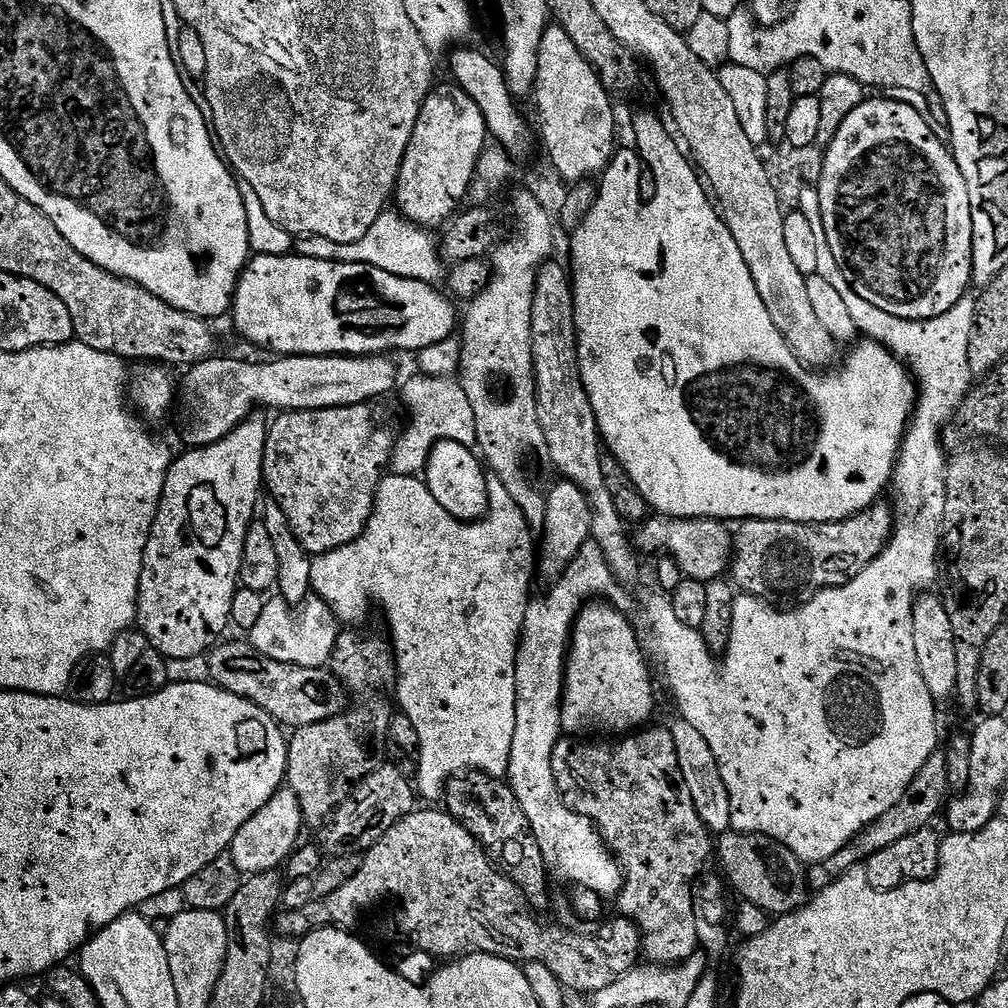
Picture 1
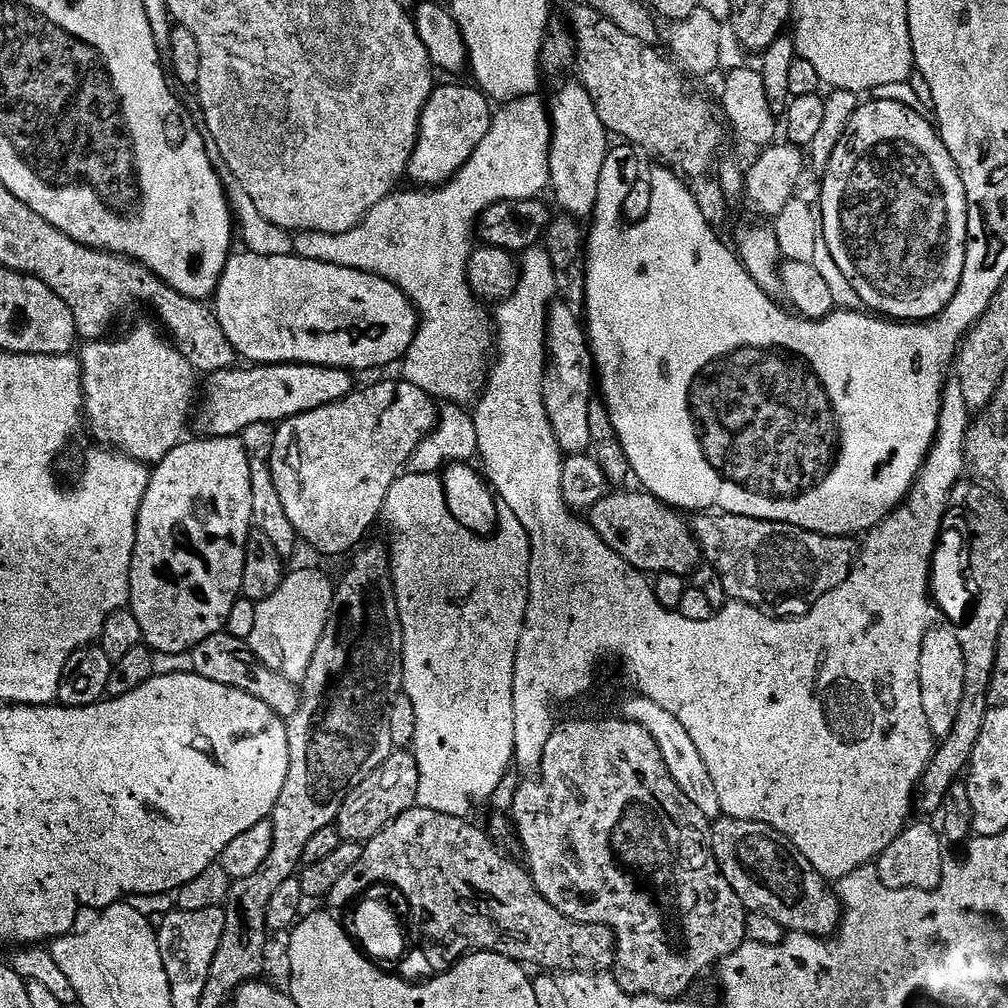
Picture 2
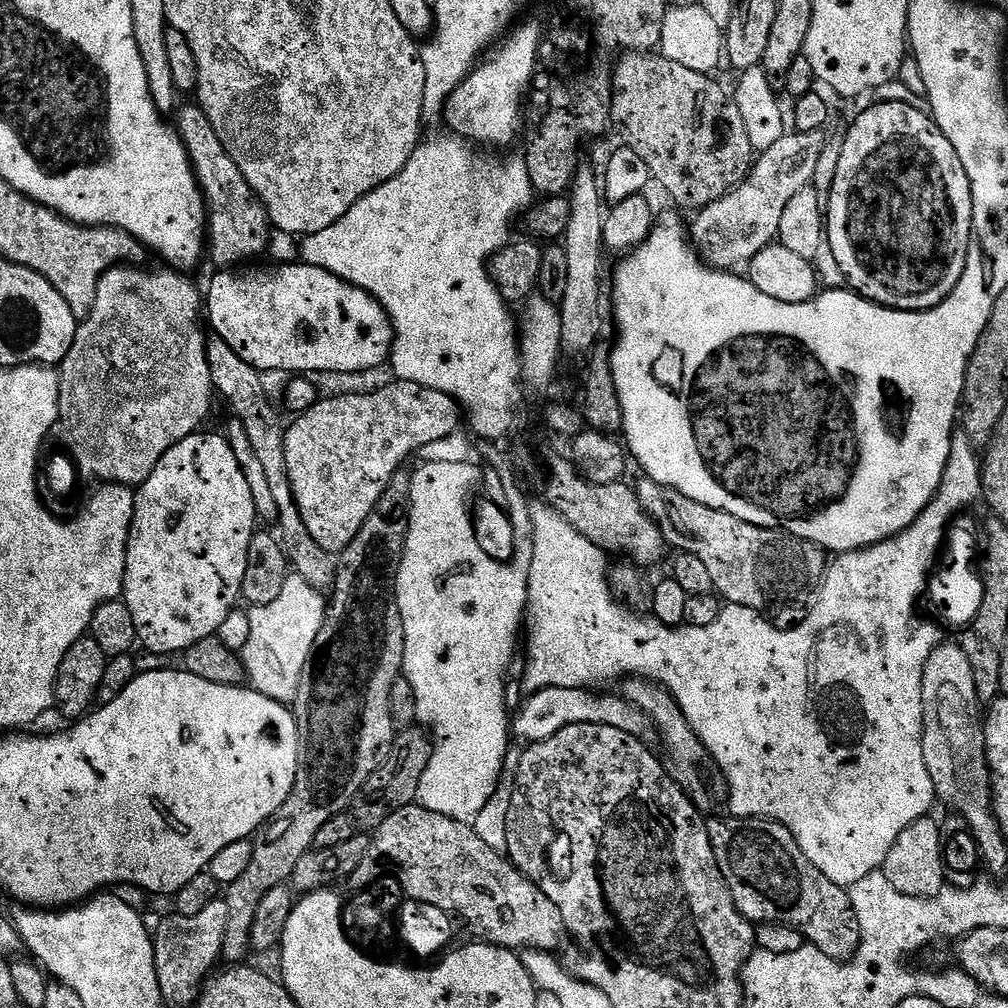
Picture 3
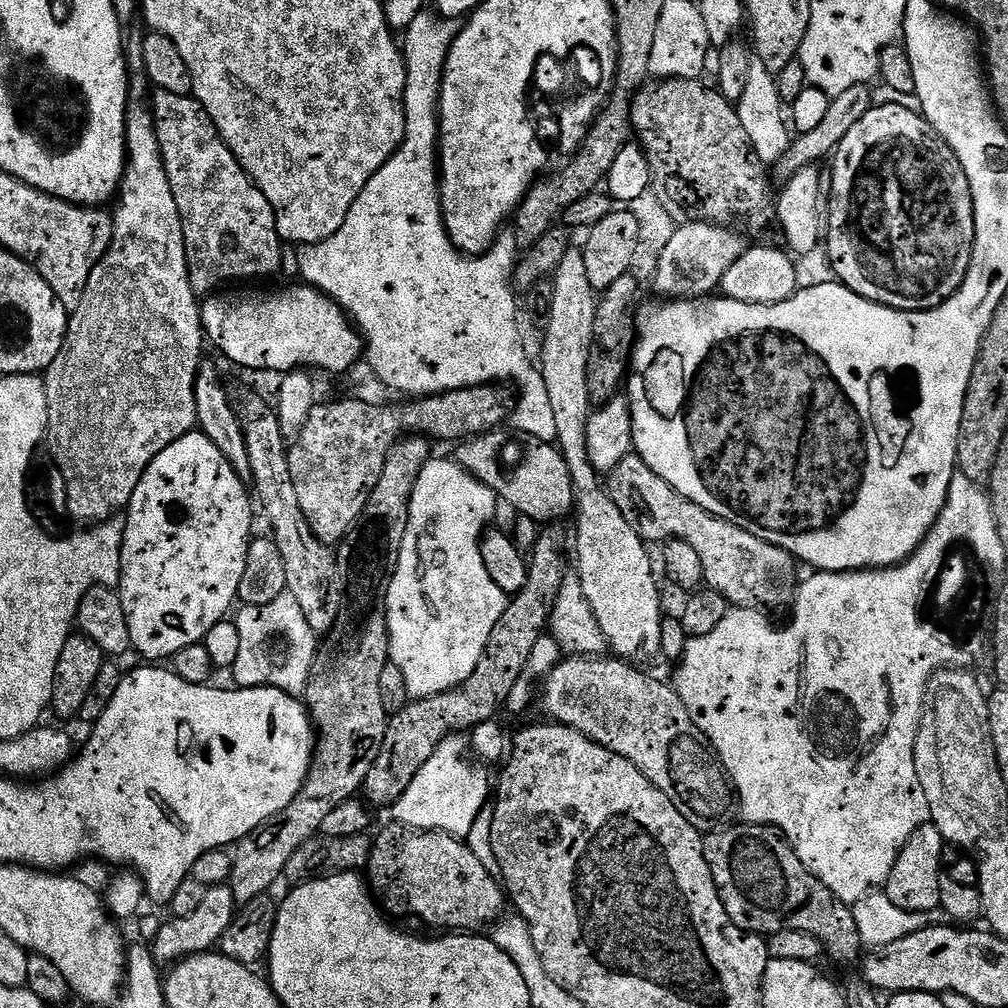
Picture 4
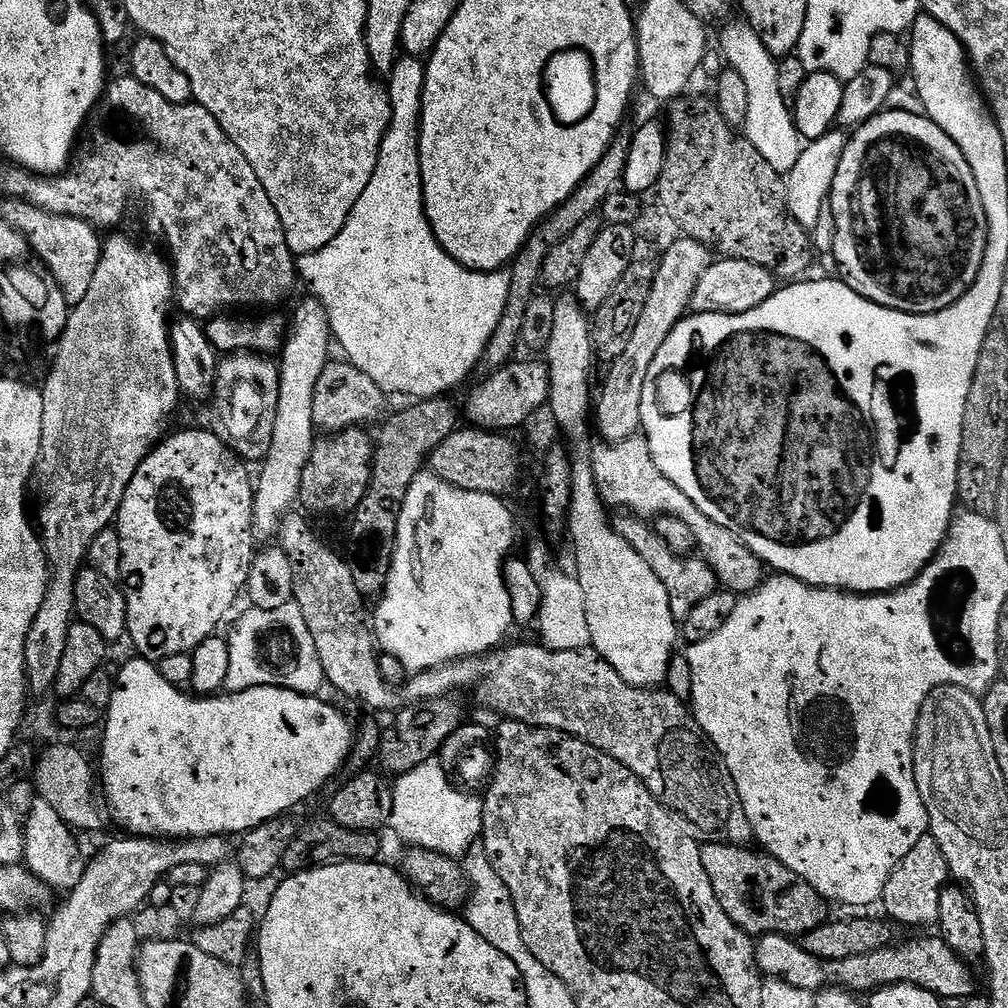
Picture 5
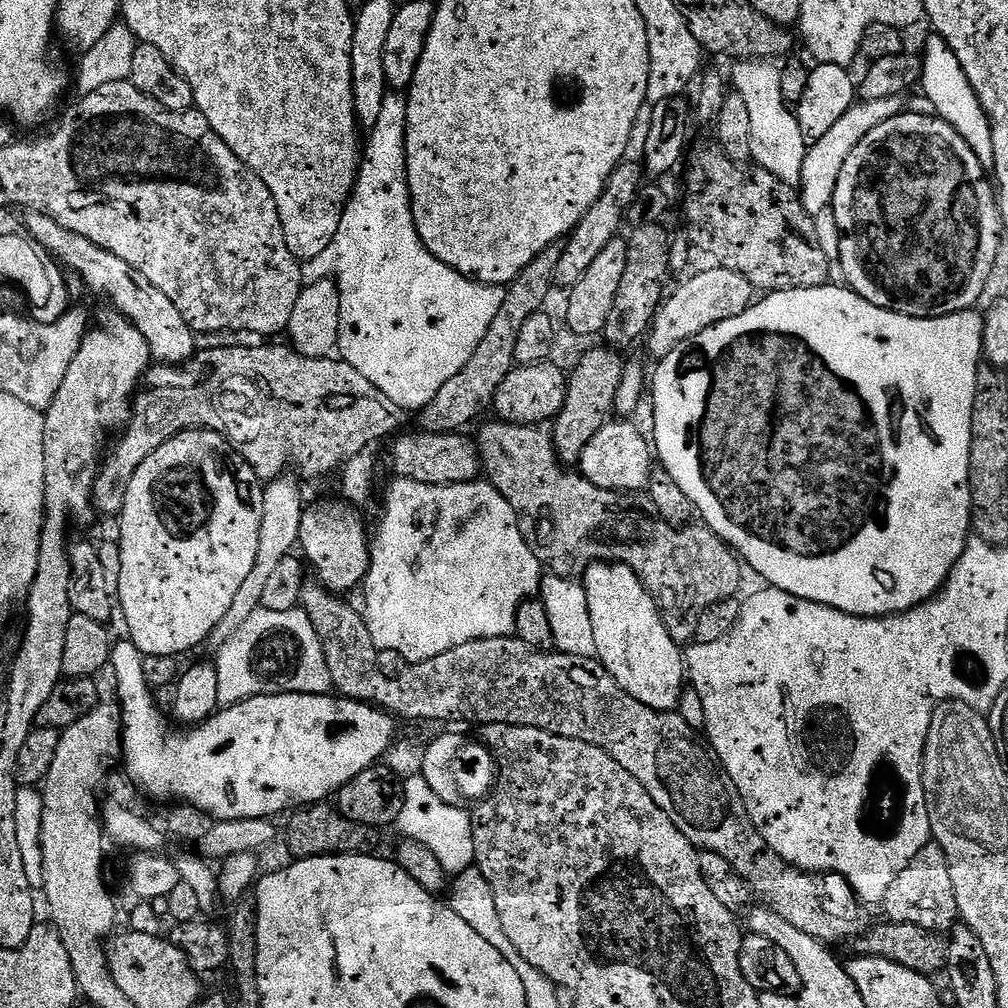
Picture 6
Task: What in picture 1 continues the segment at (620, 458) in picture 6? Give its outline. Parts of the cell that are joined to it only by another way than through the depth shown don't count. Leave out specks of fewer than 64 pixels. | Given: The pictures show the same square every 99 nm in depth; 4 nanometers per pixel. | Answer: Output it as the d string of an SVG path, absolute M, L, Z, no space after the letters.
M877 502L864 512L845 520L807 524L789 520L746 520L735 529L732 542L730 576L741 593L780 606L799 606L816 597L821 588L837 588L850 582L884 549L894 527L894 512L884 502Z

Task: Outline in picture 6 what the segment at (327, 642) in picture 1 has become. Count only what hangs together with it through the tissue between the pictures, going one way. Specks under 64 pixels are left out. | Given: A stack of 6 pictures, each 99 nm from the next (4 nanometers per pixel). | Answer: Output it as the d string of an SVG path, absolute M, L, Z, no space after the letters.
M299 607L290 610L257 608L215 655L218 702L221 706L241 704L255 696L271 696L278 692L323 696L333 691L320 639L310 618Z

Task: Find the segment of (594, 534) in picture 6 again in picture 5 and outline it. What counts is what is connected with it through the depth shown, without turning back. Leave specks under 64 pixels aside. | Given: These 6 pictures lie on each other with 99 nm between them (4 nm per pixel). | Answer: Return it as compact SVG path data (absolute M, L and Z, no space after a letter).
M624 514L621 517L621 520L615 521L614 524L617 534L626 538L626 542L630 542L630 546L634 546L634 550L638 550L638 554L642 554L642 558L646 558L650 570L654 570L654 574L658 574L662 586L666 586L666 594L670 594L670 610L673 618L678 622L683 622L690 614L690 610L694 610L694 606L698 606L698 602L702 602L702 598L717 591L718 581L714 570L699 555L679 556L674 554L674 550L670 550L670 546L666 546L666 542L662 542L655 527L647 519L631 514Z

